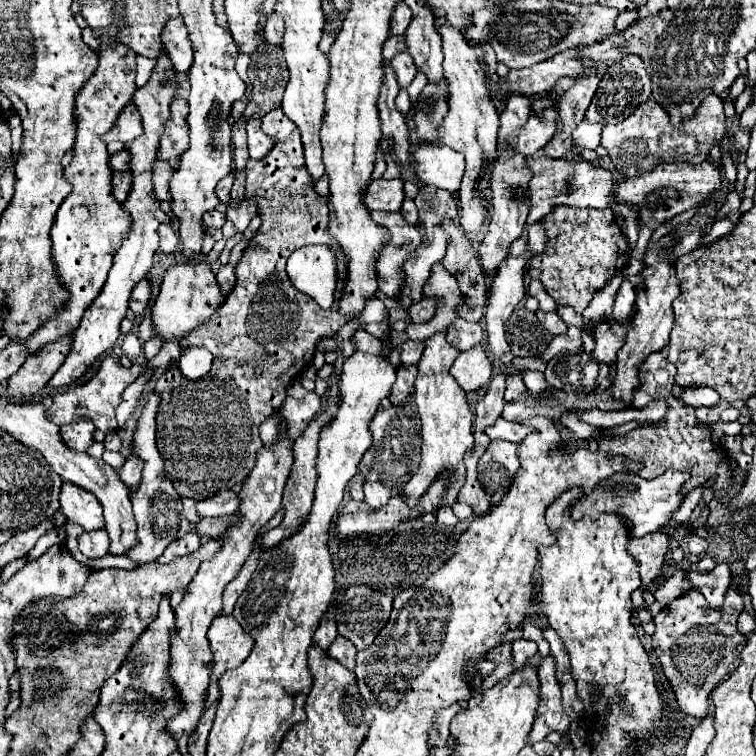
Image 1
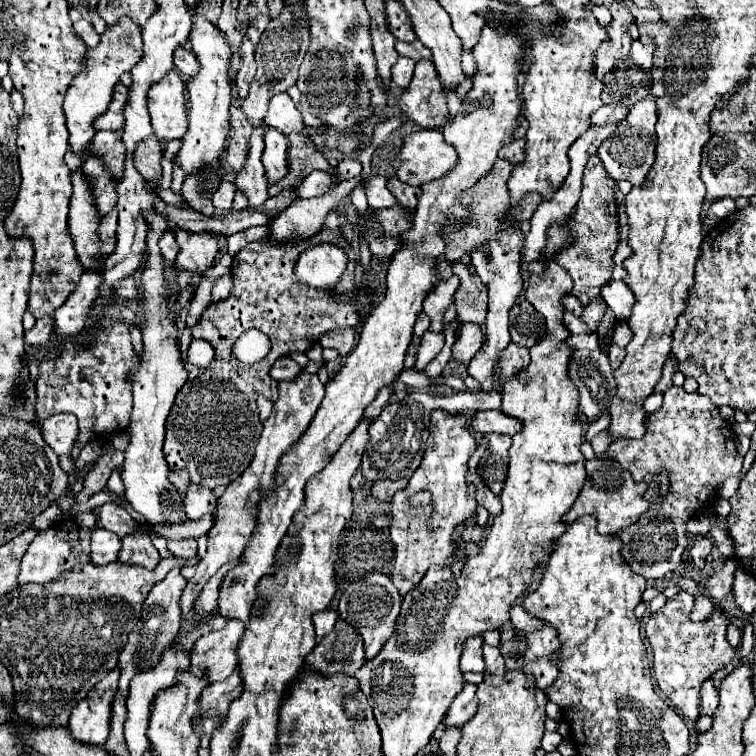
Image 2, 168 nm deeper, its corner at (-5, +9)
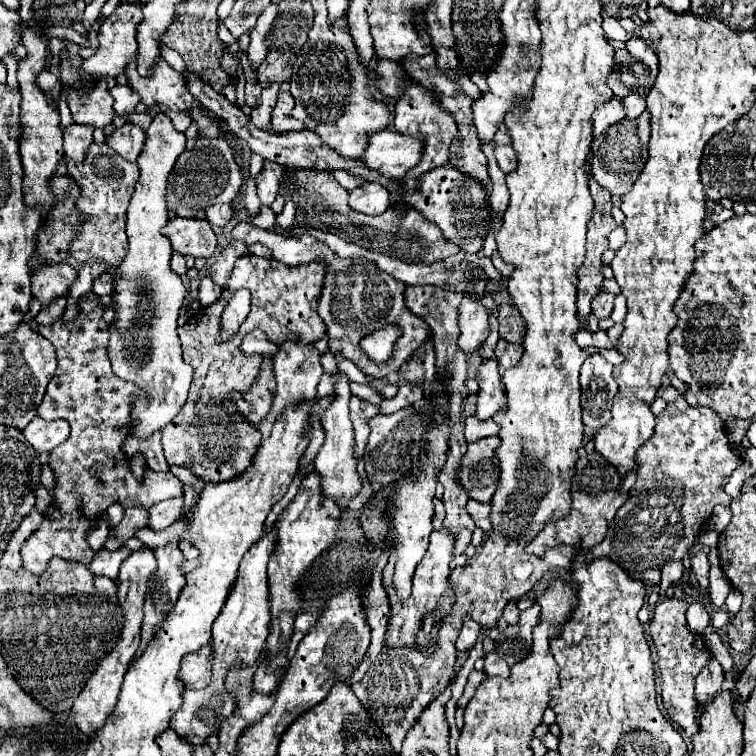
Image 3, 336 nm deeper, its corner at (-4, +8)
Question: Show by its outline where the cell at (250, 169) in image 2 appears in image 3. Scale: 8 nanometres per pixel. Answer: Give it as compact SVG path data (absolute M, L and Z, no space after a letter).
M271 85L265 91L261 91L261 97L257 99L257 105L253 107L249 121L259 127L259 129L269 129L271 125L271 111L273 105L277 101L277 93L279 93L279 85Z

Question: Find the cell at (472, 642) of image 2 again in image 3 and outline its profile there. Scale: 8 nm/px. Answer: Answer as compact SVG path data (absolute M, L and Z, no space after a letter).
M465 619L463 621L463 629L459 633L459 639L457 639L457 651L471 651L475 647L475 641L477 641L477 635L479 635L481 627L471 621L471 619Z

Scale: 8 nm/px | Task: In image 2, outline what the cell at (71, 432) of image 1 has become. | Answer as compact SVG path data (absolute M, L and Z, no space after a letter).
M56 414L46 420L40 420L40 434L44 442L60 456L68 454L74 446L76 434L78 434L78 422L76 416L70 414Z

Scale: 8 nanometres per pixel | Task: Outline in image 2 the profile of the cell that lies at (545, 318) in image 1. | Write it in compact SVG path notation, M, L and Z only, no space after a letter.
M570 312L564 314L564 322L566 322L566 328L568 328L572 334L586 334L586 332L590 332L590 328L588 328L580 318L576 318L576 316L570 314Z

